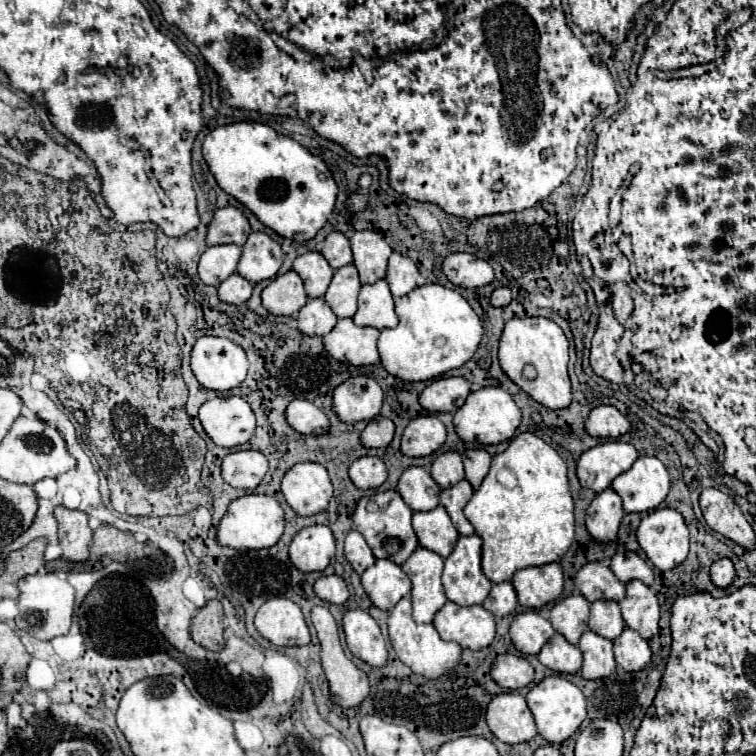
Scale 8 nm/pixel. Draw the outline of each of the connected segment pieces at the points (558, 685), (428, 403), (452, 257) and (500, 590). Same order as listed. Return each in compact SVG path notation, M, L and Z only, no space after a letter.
M565 676L545 678L543 682L535 684L525 698L527 698L527 706L529 706L529 710L535 718L539 734L551 744L557 744L557 742L563 742L563 740L571 738L587 716L583 692L575 684L571 684Z
M461 376L433 380L419 396L421 408L427 412L449 412L459 410L469 396L469 382Z
M463 252L449 254L443 260L443 274L455 286L463 286L463 288L485 286L495 278L493 268L485 260L481 260L473 254L463 254Z
M501 582L501 584L493 584L489 596L483 602L485 610L489 610L493 616L503 618L511 612L515 612L517 608L517 594L511 582Z

